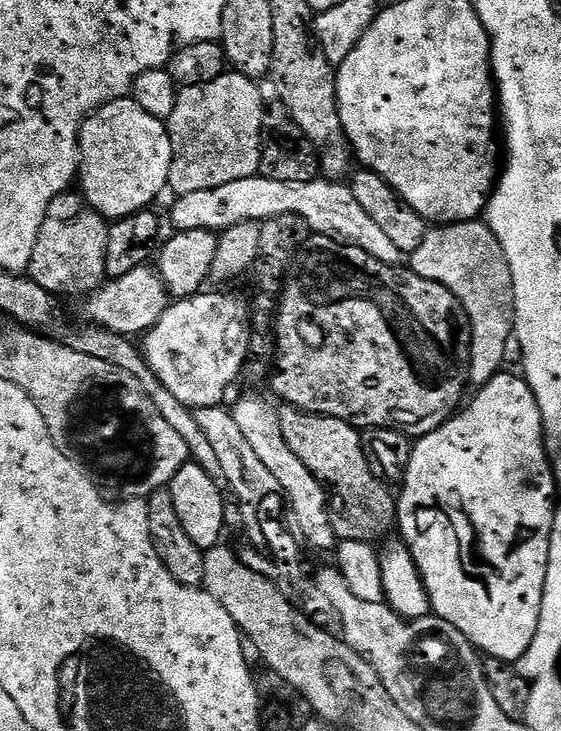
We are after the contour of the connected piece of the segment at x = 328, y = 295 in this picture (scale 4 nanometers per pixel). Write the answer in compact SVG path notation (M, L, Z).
M316 234L305 241L284 282L284 291L280 295L280 308L276 315L276 360L275 368L272 369L270 388L284 399L285 405L300 408L303 412L313 412L319 416L338 418L342 422L354 425L358 430L392 428L396 432L403 432L409 438L430 434L456 415L465 399L464 384L469 383L468 363L472 345L472 327L468 315L462 302L454 298L449 288L433 280L422 278L417 272L411 270L403 272L402 269L403 267L400 266L378 262L378 258L366 254L366 250L362 250L357 244L341 242L330 236Z

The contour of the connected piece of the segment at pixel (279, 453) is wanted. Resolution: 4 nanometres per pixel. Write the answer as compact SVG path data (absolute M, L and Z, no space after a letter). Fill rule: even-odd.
M248 394L252 396L242 397L232 408L235 422L241 427L246 442L254 449L254 454L265 463L266 468L277 479L286 495L287 505L294 519L295 527L302 537L303 543L320 552L331 553L337 547L338 537L332 525L330 500L327 489L306 469L302 460L298 458L290 446L286 445L282 435L281 420L276 406L260 397L260 394ZM304 535L304 536L303 536ZM308 543L308 544L307 544Z

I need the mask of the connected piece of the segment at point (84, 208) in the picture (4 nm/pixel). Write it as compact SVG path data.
M79 191L58 194L44 215L27 275L57 297L91 294L106 280L106 242L110 224L88 207Z

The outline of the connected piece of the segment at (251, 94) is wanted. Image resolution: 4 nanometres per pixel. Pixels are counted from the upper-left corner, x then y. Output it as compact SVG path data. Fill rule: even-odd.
M237 71L225 72L213 82L181 89L176 96L174 110L166 121L171 142L171 166L168 175L169 191L177 196L198 193L224 186L229 182L244 181L260 171L261 124L264 121L264 100L257 81Z

